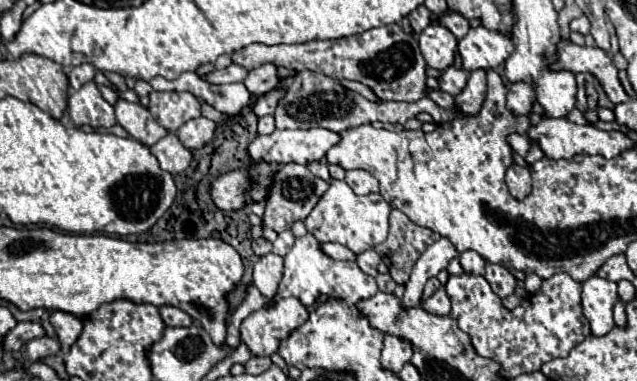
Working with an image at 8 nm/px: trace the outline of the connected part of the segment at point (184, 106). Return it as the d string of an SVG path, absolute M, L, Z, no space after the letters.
M152 91L148 111L164 129L178 131L180 125L184 125L186 121L200 117L200 99L194 97L192 93Z

